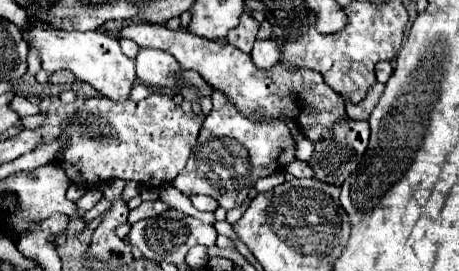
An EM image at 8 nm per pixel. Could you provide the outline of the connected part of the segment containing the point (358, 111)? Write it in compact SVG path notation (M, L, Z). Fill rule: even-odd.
M379 82L379 84L375 84L375 86L371 88L369 96L367 96L367 98L365 98L365 102L361 102L359 106L353 106L351 102L347 102L347 112L349 112L351 120L367 120L367 118L369 118L369 114L371 114L371 110L373 110L373 108L375 108L375 104L377 104L377 100L379 100L381 92L383 92L383 84Z

